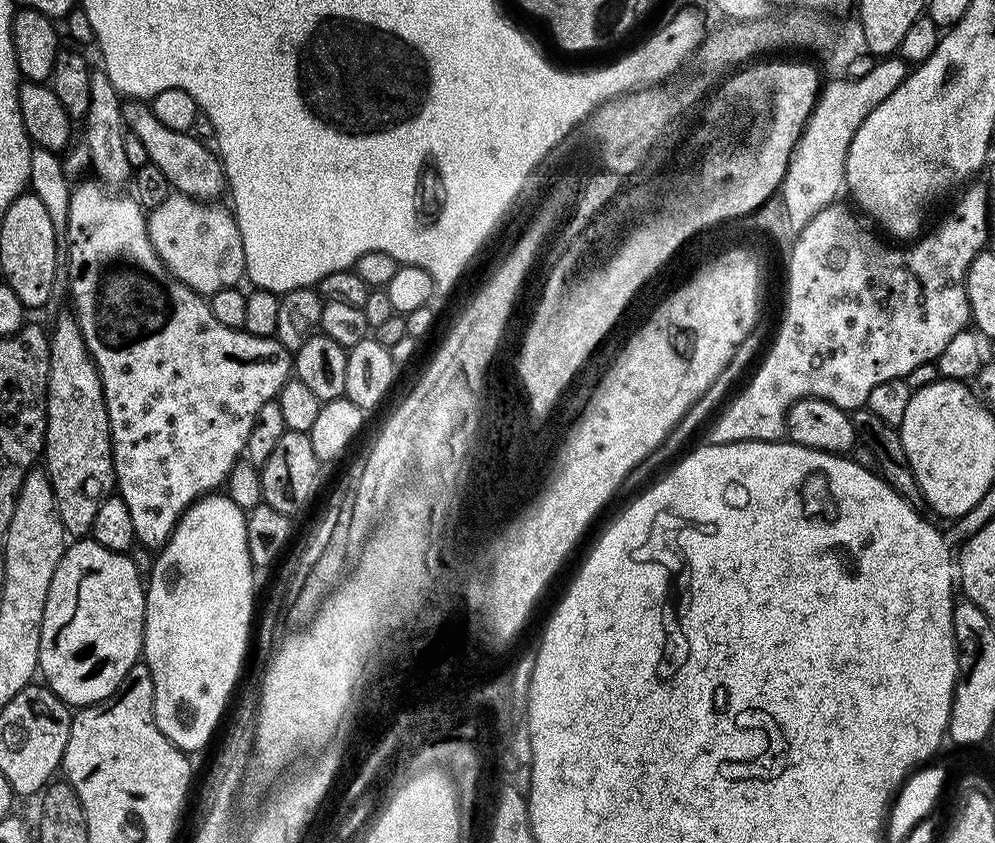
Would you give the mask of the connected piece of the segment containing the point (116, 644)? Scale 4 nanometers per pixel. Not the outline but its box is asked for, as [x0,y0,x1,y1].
[39,538,146,706]

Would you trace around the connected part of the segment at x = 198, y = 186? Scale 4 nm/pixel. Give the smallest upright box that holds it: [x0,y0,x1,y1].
[121,99,226,201]

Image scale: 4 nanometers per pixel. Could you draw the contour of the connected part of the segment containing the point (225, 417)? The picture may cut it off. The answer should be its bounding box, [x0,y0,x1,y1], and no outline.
[66,179,294,550]

